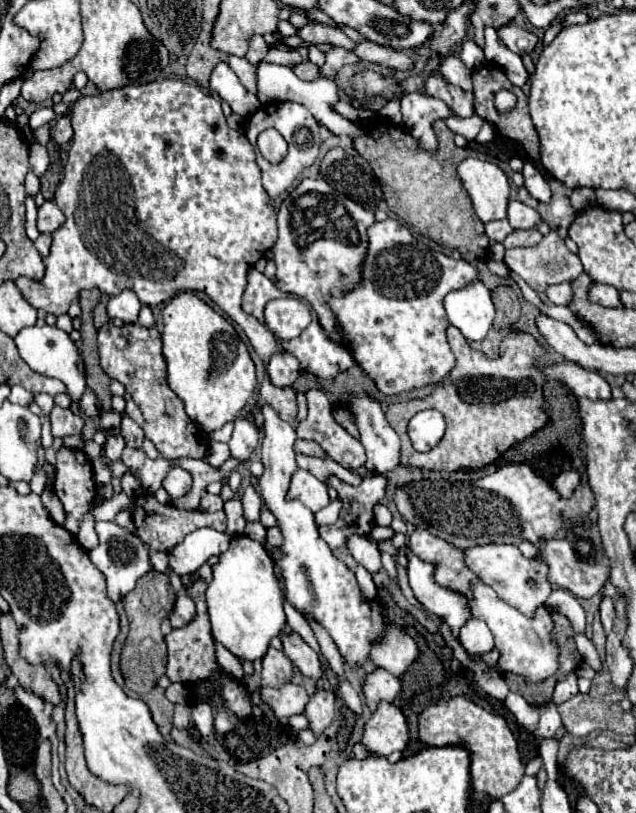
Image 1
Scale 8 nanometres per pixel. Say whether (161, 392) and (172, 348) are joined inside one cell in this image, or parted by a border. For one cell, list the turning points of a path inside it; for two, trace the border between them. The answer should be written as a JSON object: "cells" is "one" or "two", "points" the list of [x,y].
{"cells":"two","points":[[162,332],[162,350],[167,362],[167,381],[169,382],[171,389],[177,394],[177,397],[183,400],[185,411],[191,419]]}

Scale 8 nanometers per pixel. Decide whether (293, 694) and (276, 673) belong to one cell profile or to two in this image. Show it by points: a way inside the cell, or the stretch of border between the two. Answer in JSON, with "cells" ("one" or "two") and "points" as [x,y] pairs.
{"cells":"two","points":[[262,686],[280,689],[281,687],[284,687],[287,683],[294,681]]}

